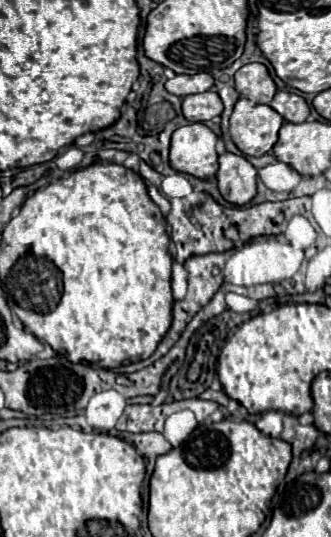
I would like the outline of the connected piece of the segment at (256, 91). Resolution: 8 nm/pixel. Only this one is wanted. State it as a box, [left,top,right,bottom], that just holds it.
[236,64,276,104]

